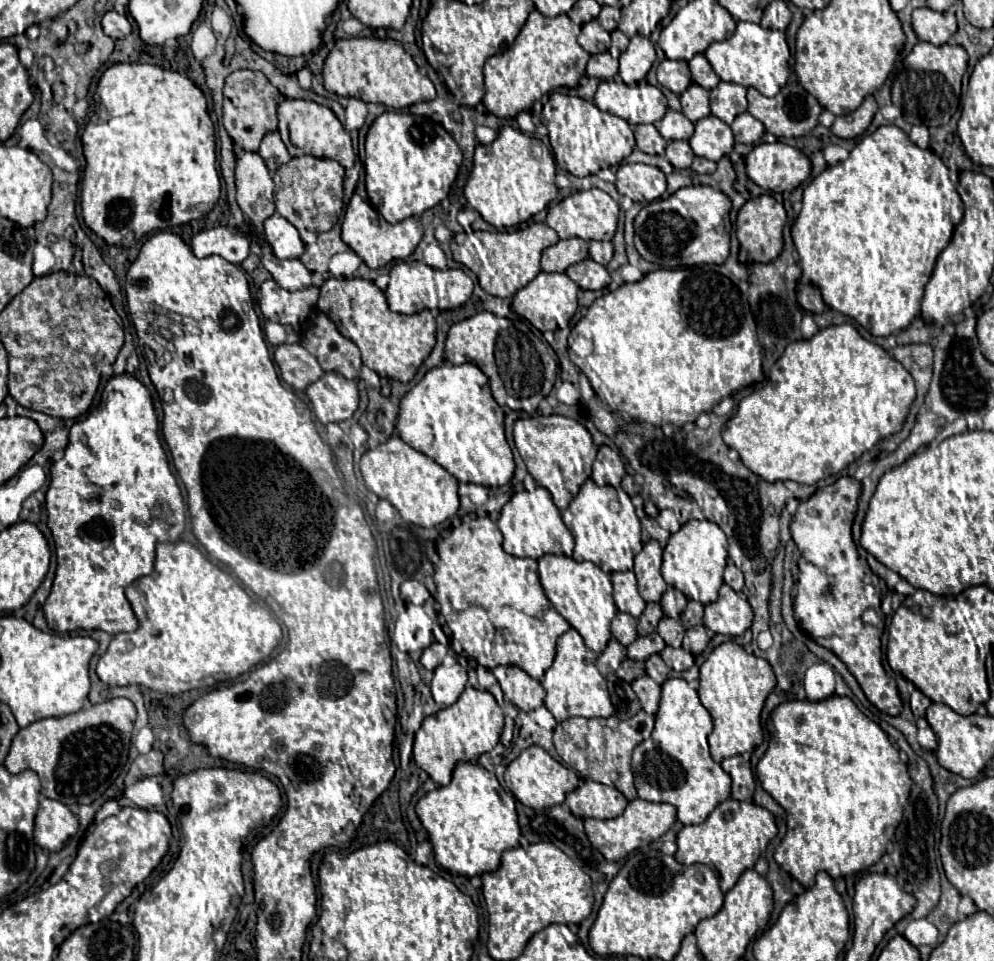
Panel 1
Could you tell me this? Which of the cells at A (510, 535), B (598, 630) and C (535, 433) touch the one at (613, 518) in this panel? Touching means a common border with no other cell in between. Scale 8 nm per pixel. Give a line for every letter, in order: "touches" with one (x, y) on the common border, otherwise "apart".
A: touches (570, 533)
B: touches (592, 563)
C: touches (576, 494)

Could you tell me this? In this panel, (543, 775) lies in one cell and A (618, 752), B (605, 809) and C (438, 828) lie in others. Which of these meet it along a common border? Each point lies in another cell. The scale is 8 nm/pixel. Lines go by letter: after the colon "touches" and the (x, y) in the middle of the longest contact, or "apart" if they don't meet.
A: touches (573, 769)
B: touches (571, 791)
C: touches (510, 793)

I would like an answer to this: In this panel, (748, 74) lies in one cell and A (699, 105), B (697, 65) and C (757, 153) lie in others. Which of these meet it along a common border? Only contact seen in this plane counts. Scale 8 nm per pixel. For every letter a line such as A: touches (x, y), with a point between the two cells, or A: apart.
A: apart
B: touches (712, 67)
C: apart

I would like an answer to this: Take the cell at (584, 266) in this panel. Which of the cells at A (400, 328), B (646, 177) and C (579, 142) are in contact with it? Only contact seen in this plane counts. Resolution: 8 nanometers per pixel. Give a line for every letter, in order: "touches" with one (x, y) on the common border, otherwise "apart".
A: apart
B: apart
C: apart

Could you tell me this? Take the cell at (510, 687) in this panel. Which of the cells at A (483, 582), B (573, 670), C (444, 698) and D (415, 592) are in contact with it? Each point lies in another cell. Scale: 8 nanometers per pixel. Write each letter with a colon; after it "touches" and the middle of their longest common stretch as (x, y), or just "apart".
A: touches (519, 667)
B: touches (544, 691)
C: apart
D: apart

